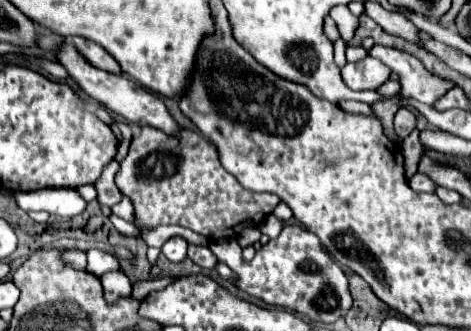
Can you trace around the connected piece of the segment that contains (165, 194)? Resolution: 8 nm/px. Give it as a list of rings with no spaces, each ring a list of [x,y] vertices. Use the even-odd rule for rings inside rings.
[[[144,125],[138,137],[132,137],[130,151],[120,163],[120,169],[116,173],[116,185],[122,191],[122,195],[130,197],[134,205],[134,225],[154,229],[160,225],[176,225],[176,223],[188,223],[182,227],[188,227],[208,239],[236,239],[248,225],[256,227],[264,215],[272,213],[272,209],[280,203],[280,199],[274,193],[254,193],[244,189],[236,177],[232,177],[218,159],[218,149],[206,141],[202,135],[194,131],[182,129],[180,139],[174,139],[160,129],[154,129],[150,125]]]

